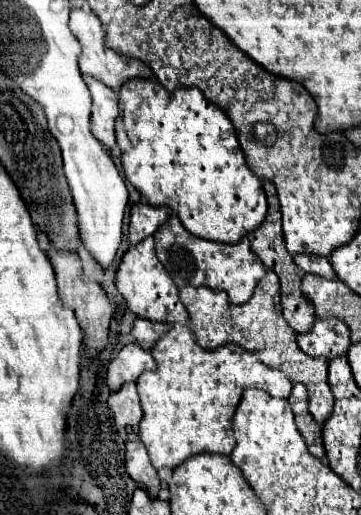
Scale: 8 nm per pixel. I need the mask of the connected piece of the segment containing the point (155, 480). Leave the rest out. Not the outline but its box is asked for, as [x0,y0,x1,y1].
[125,433,159,499]

